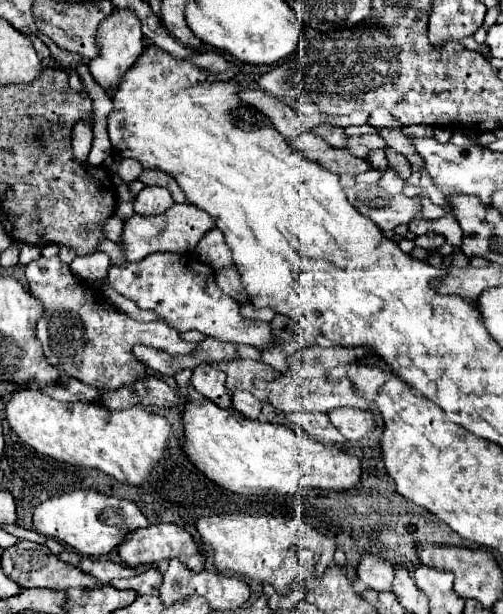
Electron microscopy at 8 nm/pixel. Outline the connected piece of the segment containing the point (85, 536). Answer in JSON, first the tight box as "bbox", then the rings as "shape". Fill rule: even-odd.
{"bbox":[33,489,149,557],"shape":[[[77,489],[59,497],[51,497],[37,505],[33,511],[33,525],[37,533],[53,537],[81,555],[101,557],[115,549],[127,533],[137,531],[141,527],[149,527],[149,521],[129,499],[107,497],[89,489]]]}

